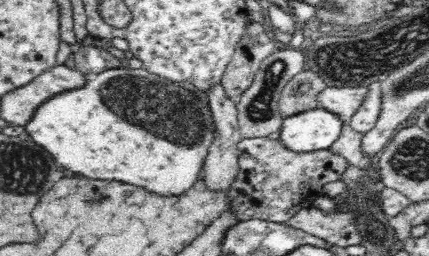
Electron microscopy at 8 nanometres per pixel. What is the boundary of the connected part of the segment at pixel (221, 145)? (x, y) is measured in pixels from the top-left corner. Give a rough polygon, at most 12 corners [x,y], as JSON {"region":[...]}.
{"region":[[221,82],[203,90],[213,138],[204,179],[225,191],[238,166],[237,107]]}

